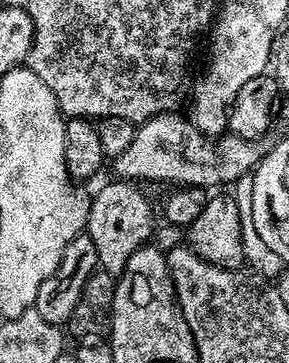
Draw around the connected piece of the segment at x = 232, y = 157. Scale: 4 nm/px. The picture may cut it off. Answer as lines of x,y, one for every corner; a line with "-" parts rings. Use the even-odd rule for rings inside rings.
166,112
138,127
131,146
123,154
112,157
111,164
118,177
130,182
141,180
166,180
169,186
192,186
213,190
216,184
229,184
252,173
257,163
265,156
267,144
264,139
248,140
225,134
212,148
210,141
194,126
192,119
181,117
177,112

